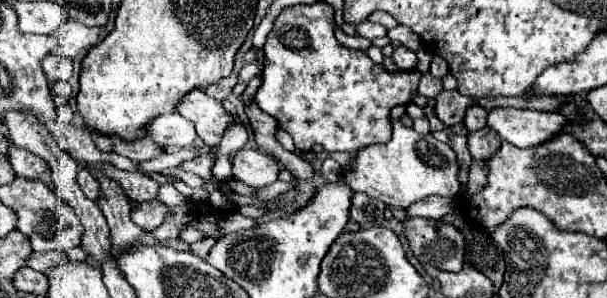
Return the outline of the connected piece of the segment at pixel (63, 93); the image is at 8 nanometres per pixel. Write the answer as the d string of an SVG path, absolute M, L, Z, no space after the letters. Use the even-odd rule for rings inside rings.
M57 81L51 89L51 97L55 105L65 105L69 101L69 95L71 95L71 85L67 81Z

